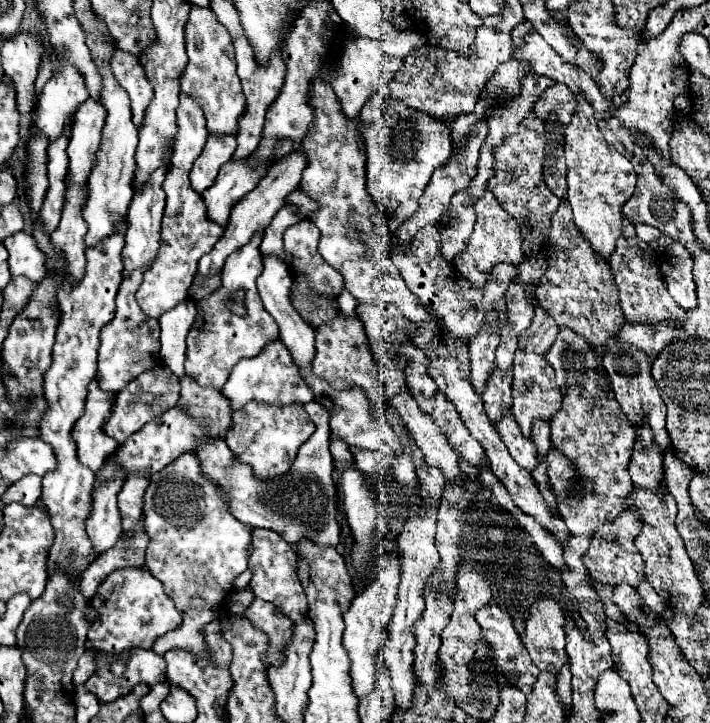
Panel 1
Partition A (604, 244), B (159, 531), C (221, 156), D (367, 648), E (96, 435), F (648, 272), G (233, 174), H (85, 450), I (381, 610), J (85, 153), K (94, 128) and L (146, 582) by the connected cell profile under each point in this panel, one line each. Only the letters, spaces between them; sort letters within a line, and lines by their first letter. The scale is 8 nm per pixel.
A
B
C
D I
E H
F
G
J K
L

